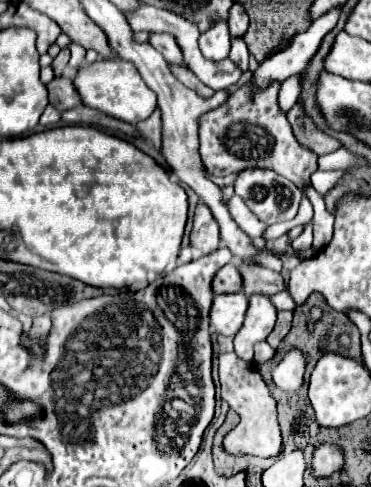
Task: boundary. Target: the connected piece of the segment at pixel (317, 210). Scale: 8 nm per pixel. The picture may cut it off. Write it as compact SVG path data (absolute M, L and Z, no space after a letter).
M312 187L306 191L306 197L312 201L314 205L314 247L316 249L324 249L324 245L328 245L332 241L332 229L334 229L334 213L330 213L324 205L324 197L318 195Z

